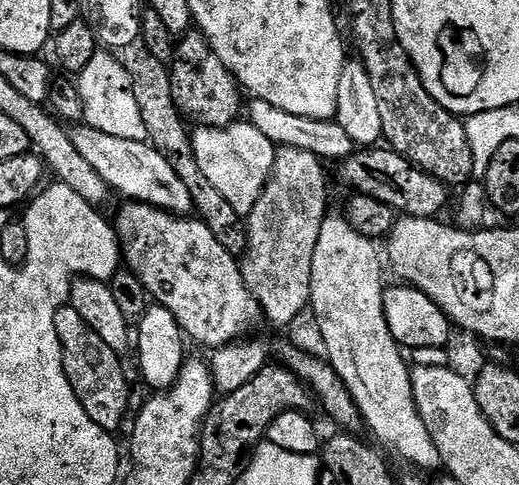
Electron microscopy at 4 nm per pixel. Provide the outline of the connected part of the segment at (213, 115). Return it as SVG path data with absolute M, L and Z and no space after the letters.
M190 29L184 37L177 40L174 62L169 64L168 68L172 97L175 98L175 103L183 116L199 119L199 124L210 127L228 127L239 118L238 106L242 107L244 103L240 84L226 68L224 61L216 57L202 31Z

